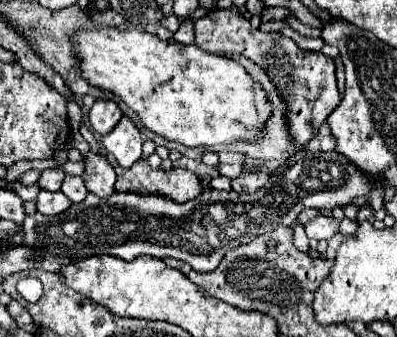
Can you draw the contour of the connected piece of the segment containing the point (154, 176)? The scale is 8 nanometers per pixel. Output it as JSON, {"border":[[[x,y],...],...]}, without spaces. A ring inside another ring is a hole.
{"border":[[[108,157],[108,161],[114,165],[118,181],[116,181],[116,191],[122,193],[140,193],[140,195],[164,195],[170,197],[172,201],[186,203],[202,193],[206,189],[192,171],[188,169],[152,169],[144,159],[136,161],[134,167],[122,169],[114,157]]]}

